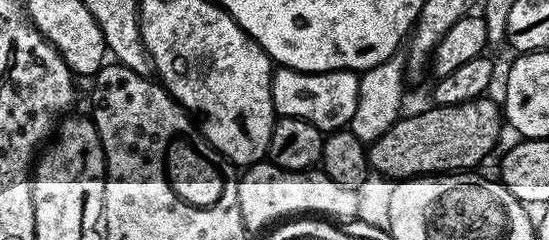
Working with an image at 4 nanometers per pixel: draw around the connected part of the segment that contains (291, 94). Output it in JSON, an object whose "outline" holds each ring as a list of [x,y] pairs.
{"outline":[[[277,66],[272,73],[272,104],[277,116],[301,119],[322,133],[331,133],[351,124],[359,84],[360,75],[355,71],[296,71]]]}

